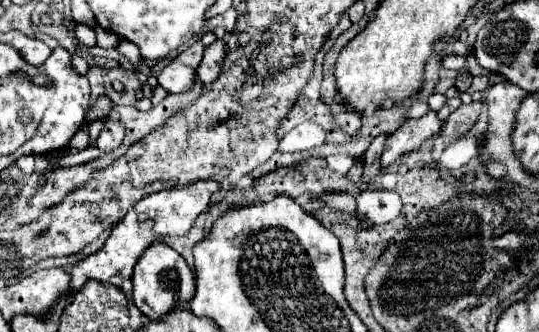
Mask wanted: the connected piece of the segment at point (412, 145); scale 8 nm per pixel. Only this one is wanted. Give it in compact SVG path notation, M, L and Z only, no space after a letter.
M432 110L418 120L408 120L392 136L388 136L384 152L380 156L380 164L386 168L392 162L396 162L400 156L418 150L428 138L438 134L440 126L442 126L442 122L438 120L436 112L432 112Z

